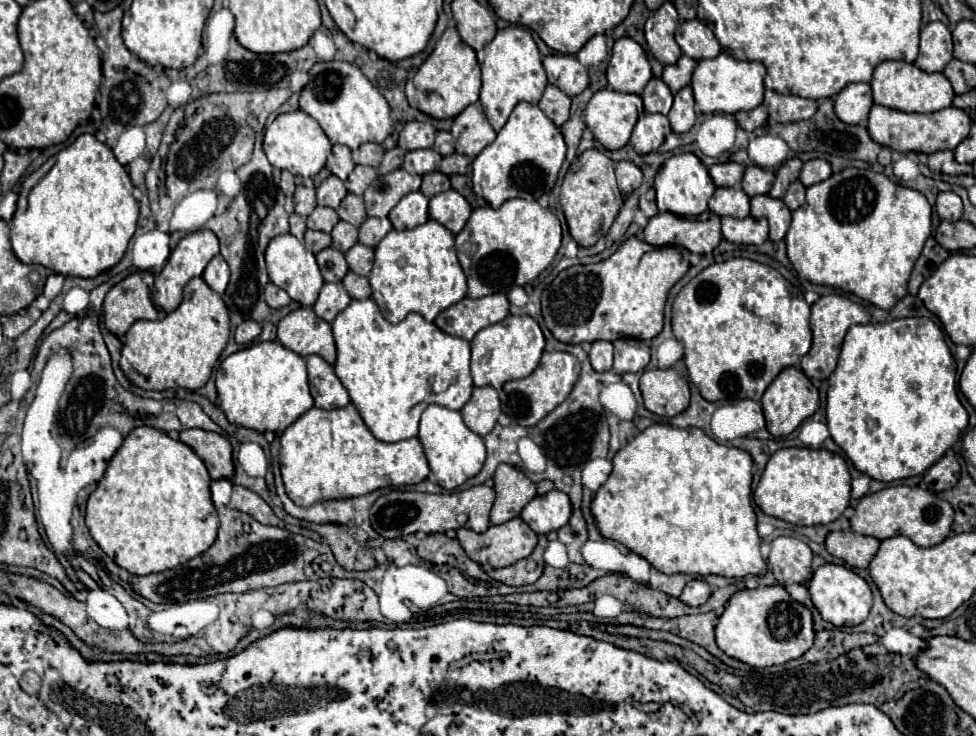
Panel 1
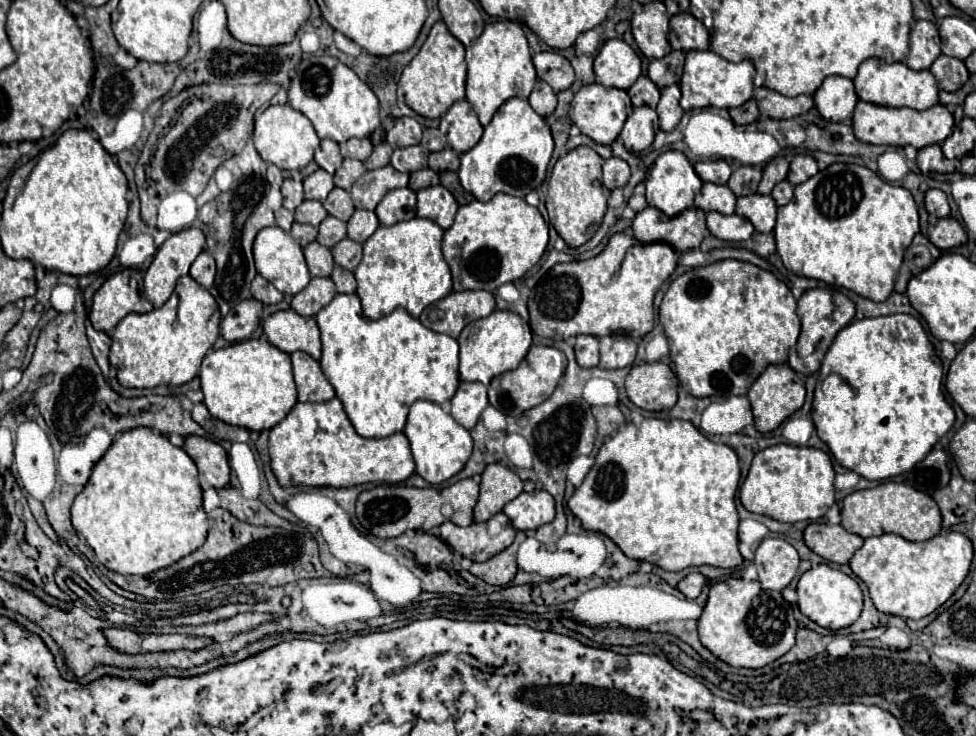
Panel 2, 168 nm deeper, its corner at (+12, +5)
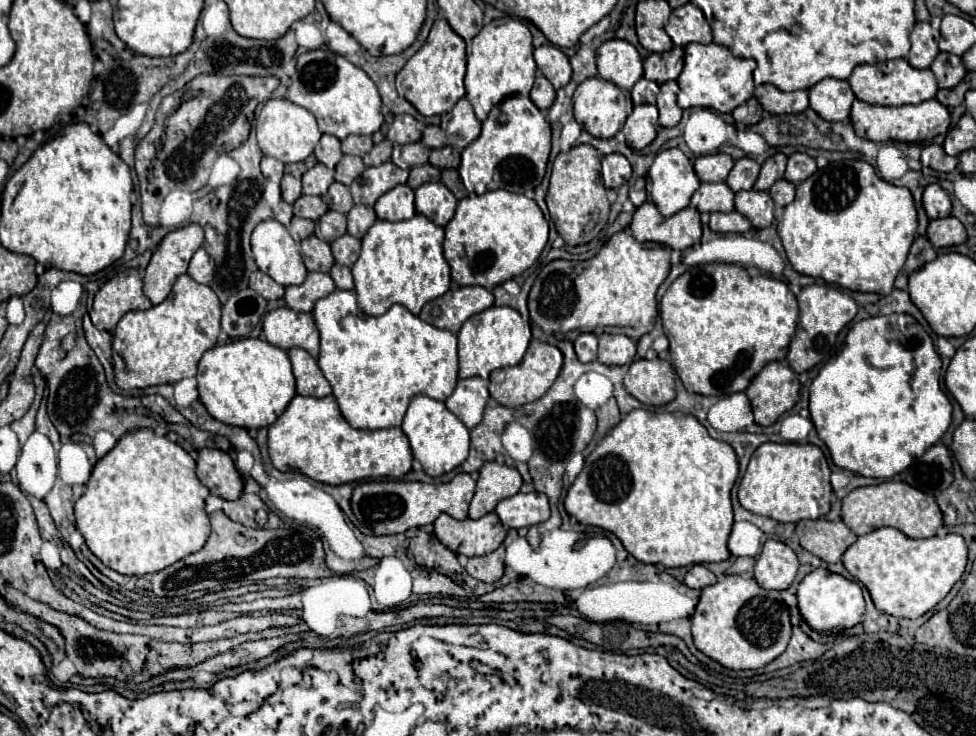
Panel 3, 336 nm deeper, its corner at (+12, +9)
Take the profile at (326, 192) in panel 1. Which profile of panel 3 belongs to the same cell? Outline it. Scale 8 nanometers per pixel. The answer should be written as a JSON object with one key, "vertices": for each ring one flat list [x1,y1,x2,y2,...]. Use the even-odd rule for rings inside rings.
{"vertices":[[316,164,302,176,302,192,310,196,324,196,328,186,334,182,334,170,324,164]]}

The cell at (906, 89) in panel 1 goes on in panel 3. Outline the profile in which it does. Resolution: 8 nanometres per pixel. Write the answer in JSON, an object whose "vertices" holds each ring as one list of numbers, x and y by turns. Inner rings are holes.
{"vertices":[[904,58,900,60,886,60,878,64,858,64,848,78,852,92,856,98,868,104,882,104,882,106,904,106,904,104,920,104,932,100,938,92,938,84,934,74,926,70,912,68]]}

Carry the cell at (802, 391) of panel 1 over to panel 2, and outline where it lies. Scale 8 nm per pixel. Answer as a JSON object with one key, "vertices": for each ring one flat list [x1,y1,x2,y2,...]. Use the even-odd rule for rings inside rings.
{"vertices":[[776,364,768,366,756,382,748,390,748,400,752,404,754,412,754,426,758,432,772,432,776,430,788,416,792,416,796,410,802,408,804,404,804,382,798,378,798,374,788,366,788,364]]}

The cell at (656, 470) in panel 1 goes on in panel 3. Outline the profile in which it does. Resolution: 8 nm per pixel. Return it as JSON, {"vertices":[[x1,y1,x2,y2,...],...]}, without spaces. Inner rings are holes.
{"vertices":[[632,410,590,452,564,498,564,508,580,524,598,526,616,534,624,548,640,562,662,564,666,568,722,562,730,558,726,538,734,522,730,490,736,478,738,458,734,448,714,440,694,416,680,418,678,414]]}

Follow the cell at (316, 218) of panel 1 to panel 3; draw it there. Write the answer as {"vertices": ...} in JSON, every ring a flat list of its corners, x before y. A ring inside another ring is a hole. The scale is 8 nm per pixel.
{"vertices":[[300,196,294,202,294,216,308,218,308,220,318,220,324,212,328,210,328,204,320,196]]}

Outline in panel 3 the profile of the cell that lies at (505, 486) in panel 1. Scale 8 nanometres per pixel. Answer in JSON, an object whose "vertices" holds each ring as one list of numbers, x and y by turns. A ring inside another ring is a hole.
{"vertices":[[486,462,476,482,476,494,470,502,470,518,482,518,492,512,504,498,514,496,522,486,522,476,516,468,498,462]]}

